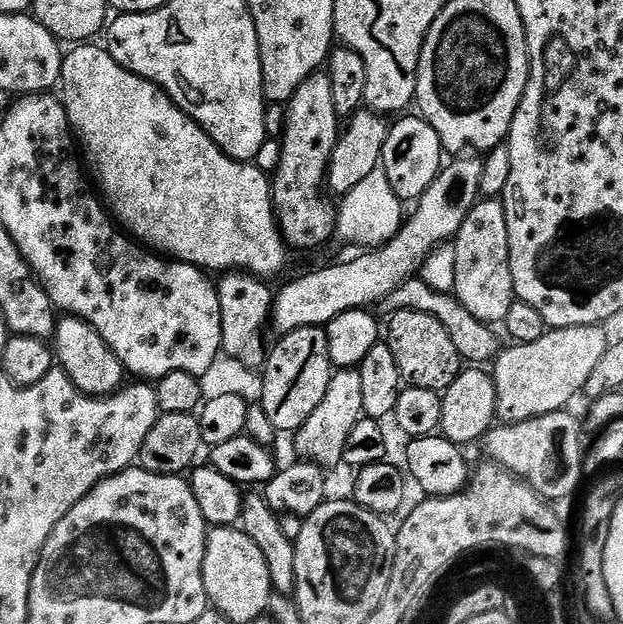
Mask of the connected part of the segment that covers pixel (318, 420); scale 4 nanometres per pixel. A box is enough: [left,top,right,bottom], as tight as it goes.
[292,368,364,466]

